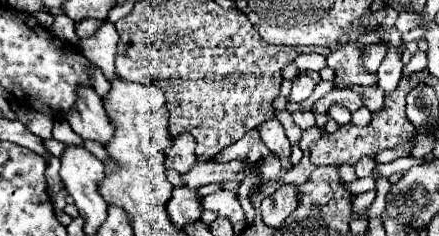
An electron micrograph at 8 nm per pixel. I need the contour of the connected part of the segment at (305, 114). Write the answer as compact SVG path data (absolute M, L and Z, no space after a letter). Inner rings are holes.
M295 111L293 113L293 121L297 127L301 129L309 129L315 125L315 115L311 111Z

